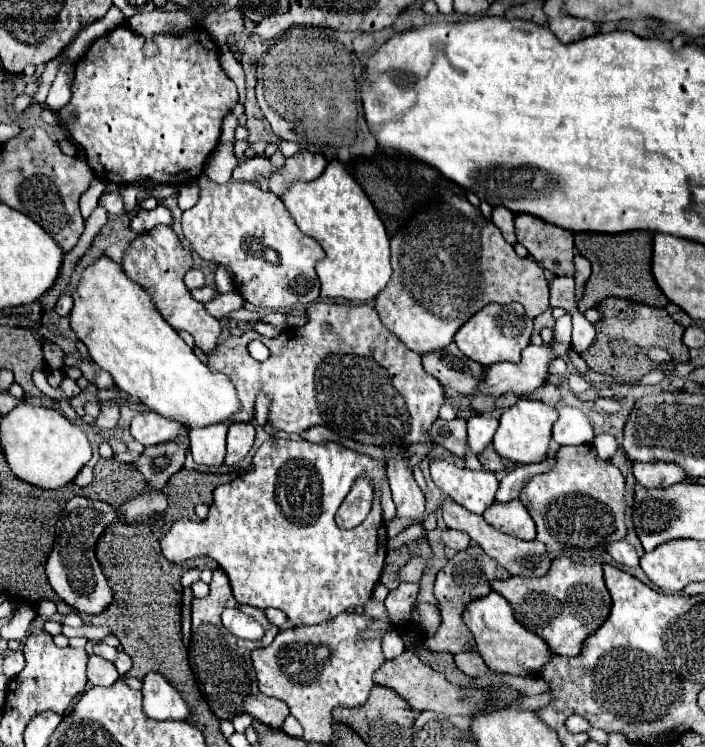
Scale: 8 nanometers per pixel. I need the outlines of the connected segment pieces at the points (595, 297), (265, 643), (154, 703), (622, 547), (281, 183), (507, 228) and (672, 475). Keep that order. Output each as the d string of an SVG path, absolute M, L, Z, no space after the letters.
M629 231L619 235L603 233L575 233L577 251L591 261L593 273L585 283L585 295L577 309L585 313L587 309L597 307L607 295L619 295L621 299L631 299L637 303L647 303L649 307L667 307L669 299L657 287L651 273L651 231Z
M221 569L213 571L213 579L211 579L209 587L211 587L211 591L207 597L193 599L193 605L191 605L191 609L193 609L193 637L191 637L191 645L189 645L189 663L191 663L191 669L195 673L195 679L199 683L199 689L203 693L209 709L215 713L217 719L231 721L235 715L247 713L271 729L281 729L283 721L289 715L289 707L283 701L271 699L259 691L257 675L251 665L251 653L255 649L269 647L271 641L275 639L275 635L279 633L279 629L267 621L264 610L250 606L247 614L263 625L265 637L261 641L237 639L221 623L221 611L225 607L237 607L237 601L233 599L227 575Z
M147 673L143 679L143 711L157 721L185 721L189 717L181 693L159 673Z
M617 541L617 543L611 543L607 547L607 553L621 565L627 565L627 567L639 567L639 555L637 551L627 543L627 541Z
M299 151L293 157L289 157L285 161L283 169L269 179L269 189L277 197L281 197L285 193L285 189L289 187L289 183L313 181L313 179L317 179L323 173L325 165L327 165L327 161L325 161L325 157L321 153Z
M495 207L493 209L493 223L499 227L499 231L503 233L505 241L511 245L517 245L517 237L515 237L515 227L513 227L513 219L515 215L503 207Z
M633 463L633 475L647 489L665 489L685 479L683 469L675 463Z

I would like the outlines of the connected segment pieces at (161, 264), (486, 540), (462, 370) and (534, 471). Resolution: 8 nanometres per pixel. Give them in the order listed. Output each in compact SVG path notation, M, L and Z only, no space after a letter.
M157 225L149 233L139 235L127 247L125 257L123 257L125 275L131 281L135 281L137 285L141 285L151 295L151 301L153 301L155 309L163 315L163 319L171 327L185 329L187 333L191 333L195 339L195 345L203 353L211 353L217 345L217 337L221 333L221 323L203 309L203 303L197 303L189 295L189 289L183 283L183 275L191 269L191 265L193 265L191 253L183 249L183 245L179 243L179 239L171 227L161 227L161 225Z
M445 501L443 503L443 521L447 523L449 529L459 529L459 531L465 531L475 543L481 545L481 549L497 559L511 575L521 575L521 577L543 577L549 567L551 567L551 557L547 553L547 549L543 547L543 543L539 543L537 539L535 541L521 541L517 537L511 537L511 535L505 535L501 533L499 529L495 529L493 525L489 525L481 515L475 515L475 513L469 513L467 509L463 509L461 505L457 505L455 501Z
M451 343L443 351L423 355L423 367L441 385L451 387L465 395L471 395L479 389L479 383L485 373L485 367L467 359L455 343Z
M547 457L543 463L533 463L533 465L521 465L517 469L513 469L511 473L507 473L503 477L503 481L499 483L499 503L507 503L507 501L513 501L513 499L519 499L519 493L521 489L527 485L527 481L533 477L533 475L539 475L539 473L545 473L553 467L555 459L553 457Z

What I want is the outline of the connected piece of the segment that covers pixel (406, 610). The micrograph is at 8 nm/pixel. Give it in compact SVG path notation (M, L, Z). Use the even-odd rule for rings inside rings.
M401 583L395 591L391 591L387 595L385 607L387 607L387 611L391 615L391 621L395 625L401 625L401 623L409 621L413 603L417 599L417 593L419 593L419 583Z

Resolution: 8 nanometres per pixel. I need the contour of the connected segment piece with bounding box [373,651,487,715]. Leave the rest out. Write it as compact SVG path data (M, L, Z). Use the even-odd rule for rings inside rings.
M403 651L397 659L385 661L385 665L379 671L375 671L373 681L377 685L381 685L381 687L393 689L415 711L427 711L427 709L431 709L431 711L443 711L447 715L473 715L477 711L477 707L483 705L485 699L487 699L487 695L483 695L477 689L463 689L463 687L451 685L441 673L437 673L431 667L423 665L413 651ZM463 697L471 697L475 703L467 705L467 703L463 703Z

